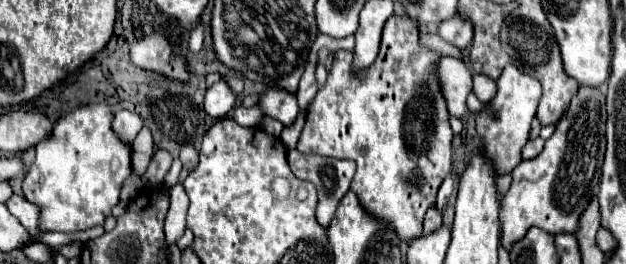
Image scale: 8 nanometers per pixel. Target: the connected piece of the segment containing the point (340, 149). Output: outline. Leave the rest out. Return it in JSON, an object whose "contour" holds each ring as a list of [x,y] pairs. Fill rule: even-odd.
{"contour":[[[392,16],[386,22],[380,52],[368,68],[354,72],[352,56],[350,50],[334,50],[334,62],[326,86],[318,90],[308,106],[306,124],[296,150],[310,156],[354,160],[356,174],[350,190],[358,196],[360,206],[374,220],[390,224],[394,234],[410,244],[414,238],[422,236],[424,214],[436,204],[436,192],[444,178],[452,174],[452,130],[448,124],[448,110],[442,96],[438,98],[436,88],[430,86],[436,82],[432,82],[426,72],[440,56],[418,46],[418,24],[408,16]]]}

